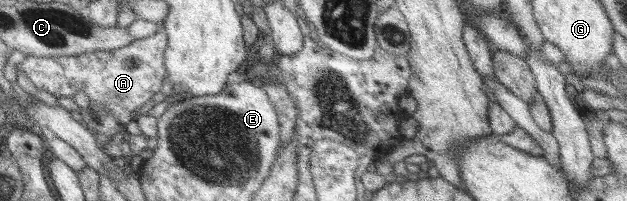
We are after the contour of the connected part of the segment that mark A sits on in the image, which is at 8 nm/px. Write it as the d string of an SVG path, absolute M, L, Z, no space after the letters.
M161 24L161 26L162 28L157 33L134 40L126 47L120 47L116 50L88 52L68 57L26 56L24 61L16 66L17 74L24 74L32 81L37 90L46 91L46 93L52 94L56 98L67 97L74 99L78 93L84 93L86 99L90 100L90 106L97 106L120 124L127 125L133 112L142 108L146 102L152 100L154 94L161 91L162 83L166 77L164 55L168 37L166 37L164 25Z

